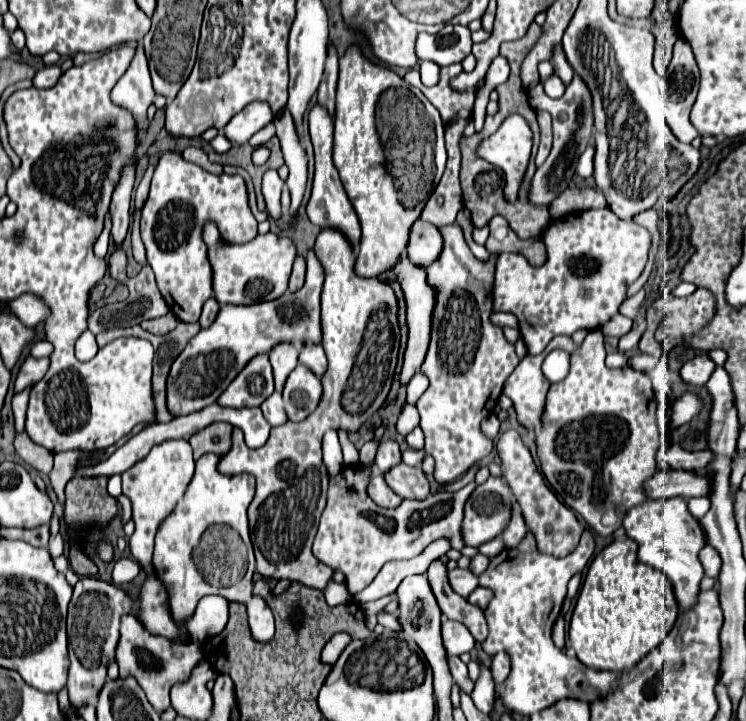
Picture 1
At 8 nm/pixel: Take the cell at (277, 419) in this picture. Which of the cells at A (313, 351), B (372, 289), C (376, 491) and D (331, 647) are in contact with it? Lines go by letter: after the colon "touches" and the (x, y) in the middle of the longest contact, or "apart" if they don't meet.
A: apart
B: touches (280, 425)
C: apart
D: apart

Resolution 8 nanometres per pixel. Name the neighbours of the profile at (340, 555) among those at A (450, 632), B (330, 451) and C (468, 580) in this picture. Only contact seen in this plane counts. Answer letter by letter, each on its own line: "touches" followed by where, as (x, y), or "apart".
A: apart
B: touches (338, 472)
C: apart

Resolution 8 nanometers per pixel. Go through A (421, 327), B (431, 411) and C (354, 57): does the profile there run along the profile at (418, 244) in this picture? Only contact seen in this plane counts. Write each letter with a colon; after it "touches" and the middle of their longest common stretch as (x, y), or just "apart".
A: touches (414, 264)
B: touches (441, 249)
C: touches (409, 235)

